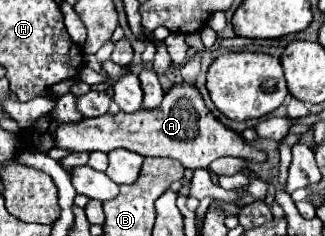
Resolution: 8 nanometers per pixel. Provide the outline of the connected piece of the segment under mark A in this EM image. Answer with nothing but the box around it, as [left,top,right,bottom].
[47,81,265,169]

